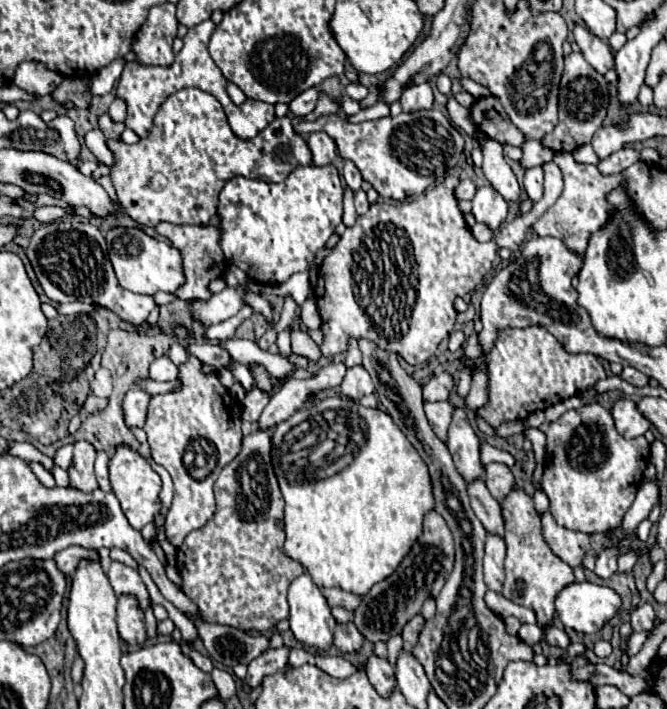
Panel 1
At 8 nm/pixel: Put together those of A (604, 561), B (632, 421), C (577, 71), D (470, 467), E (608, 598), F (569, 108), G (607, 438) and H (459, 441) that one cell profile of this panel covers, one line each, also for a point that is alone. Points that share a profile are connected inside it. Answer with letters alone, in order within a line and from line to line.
A
B
C F
D H
E
G

